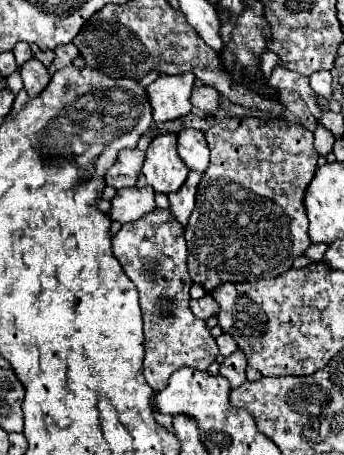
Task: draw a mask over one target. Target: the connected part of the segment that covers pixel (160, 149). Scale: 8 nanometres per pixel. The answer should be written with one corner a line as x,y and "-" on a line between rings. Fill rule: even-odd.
159,134
147,148
137,188
151,186
155,192
171,194
183,186
187,174
189,170
183,168
183,162
177,156
177,134

